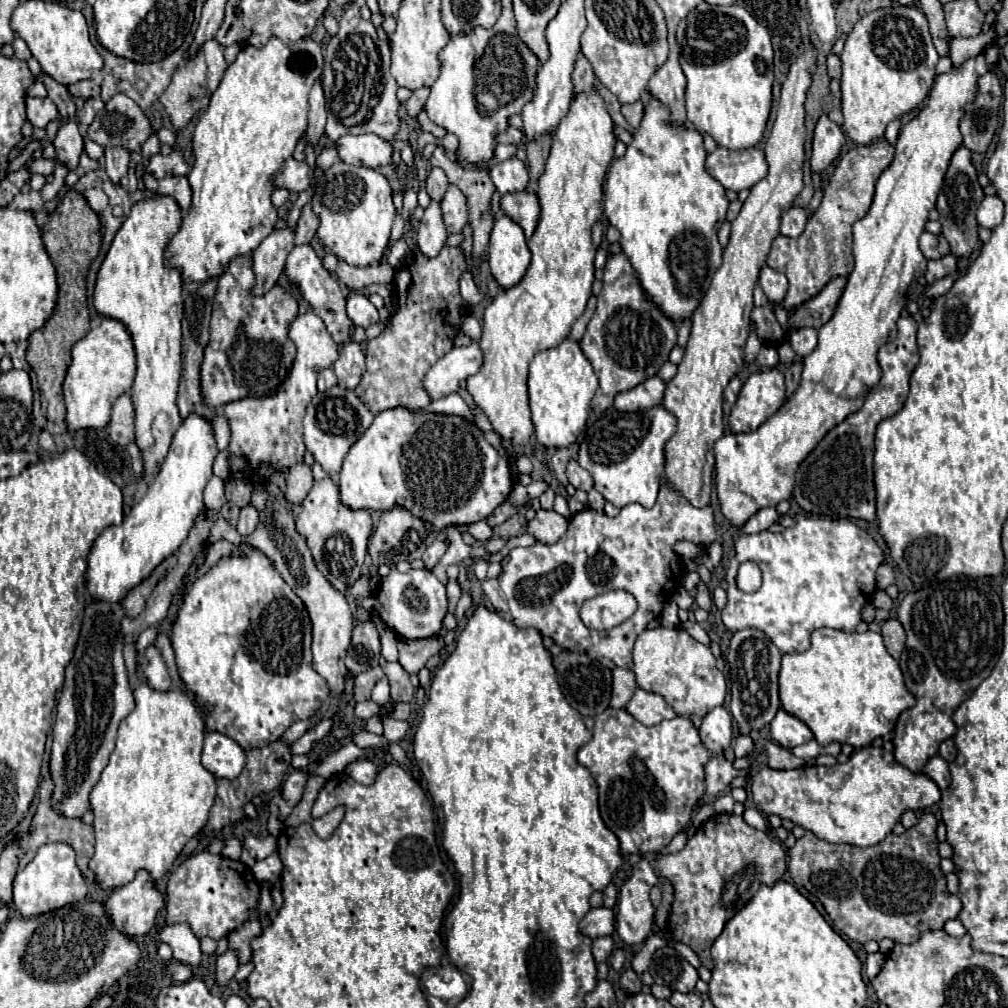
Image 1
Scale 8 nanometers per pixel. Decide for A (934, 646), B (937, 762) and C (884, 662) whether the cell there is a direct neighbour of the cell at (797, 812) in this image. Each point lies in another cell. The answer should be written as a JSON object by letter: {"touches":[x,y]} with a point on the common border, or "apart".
{"A":{"touches":[905,765]},"B":{"touches":[932,780]},"C":{"touches":[862,747]}}

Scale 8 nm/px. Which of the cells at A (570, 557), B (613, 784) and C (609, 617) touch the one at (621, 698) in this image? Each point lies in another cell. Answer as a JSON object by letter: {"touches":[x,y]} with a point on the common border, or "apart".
{"A":{"touches":[622,667]},"B":{"touches":[616,708]},"C":"apart"}

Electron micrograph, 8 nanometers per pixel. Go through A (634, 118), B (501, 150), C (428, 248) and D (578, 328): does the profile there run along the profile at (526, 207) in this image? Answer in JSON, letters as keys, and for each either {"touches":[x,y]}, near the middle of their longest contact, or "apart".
{"A":"apart","B":"apart","C":"apart","D":"apart"}

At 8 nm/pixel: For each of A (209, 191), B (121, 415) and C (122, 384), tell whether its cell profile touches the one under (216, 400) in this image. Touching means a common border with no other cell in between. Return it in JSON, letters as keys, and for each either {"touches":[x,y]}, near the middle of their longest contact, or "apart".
{"A":{"touches":[231,261]},"B":"apart","C":"apart"}

